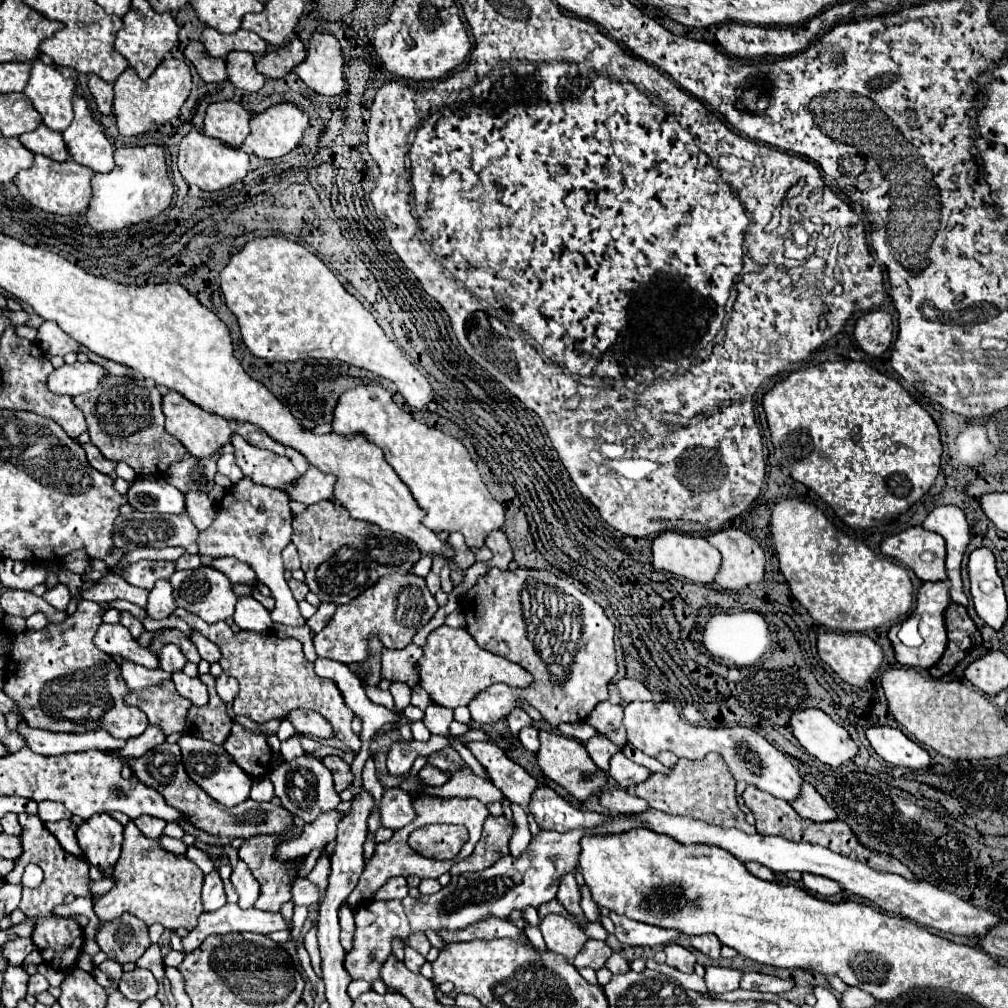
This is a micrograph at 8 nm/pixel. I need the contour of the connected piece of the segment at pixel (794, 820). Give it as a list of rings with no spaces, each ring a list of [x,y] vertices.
[[[747,785],[743,797],[745,797],[745,805],[753,811],[755,819],[757,819],[757,825],[755,825],[755,827],[757,827],[757,831],[759,831],[761,835],[781,835],[781,837],[787,837],[787,839],[791,839],[791,841],[817,843],[817,845],[823,845],[823,847],[827,847],[827,849],[831,849],[831,851],[835,851],[835,853],[841,853],[841,855],[845,855],[845,857],[857,859],[857,861],[861,861],[861,863],[867,863],[867,865],[873,867],[873,869],[889,871],[889,873],[897,873],[897,875],[907,875],[907,879],[909,879],[909,877],[911,877],[911,879],[915,877],[899,859],[895,859],[895,857],[891,857],[891,855],[885,855],[885,853],[875,853],[875,851],[863,847],[863,845],[857,841],[857,837],[851,833],[849,825],[843,823],[843,821],[839,821],[839,819],[823,821],[823,823],[815,823],[815,821],[811,821],[811,819],[803,819],[803,817],[799,817],[799,815],[795,813],[795,809],[793,809],[787,801],[777,799],[777,797],[769,795],[769,793],[753,787],[753,785]]]

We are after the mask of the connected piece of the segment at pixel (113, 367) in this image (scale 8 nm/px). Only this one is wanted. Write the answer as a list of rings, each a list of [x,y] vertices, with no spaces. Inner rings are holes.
[[[79,345],[79,349],[77,349],[77,353],[85,353],[93,363],[99,363],[99,365],[101,365],[107,373],[111,373],[111,375],[129,375],[129,369],[127,369],[127,367],[123,367],[123,365],[119,365],[119,363],[115,363],[115,361],[107,361],[107,359],[103,359],[103,357],[99,357],[99,355],[83,349],[81,345]]]

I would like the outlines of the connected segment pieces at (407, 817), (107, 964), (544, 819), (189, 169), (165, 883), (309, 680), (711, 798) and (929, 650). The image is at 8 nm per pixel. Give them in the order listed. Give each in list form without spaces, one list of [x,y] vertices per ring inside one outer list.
[[[385,789],[383,799],[379,803],[379,815],[381,815],[381,827],[387,829],[401,829],[415,817],[415,809],[411,807],[413,795],[401,791],[401,789]]]
[[[105,959],[105,961],[99,965],[99,969],[101,969],[103,973],[111,975],[111,977],[115,979],[115,985],[119,983],[119,975],[123,975],[123,969],[121,969],[121,965],[119,965],[117,961],[113,961],[113,959]]]
[[[541,785],[539,791],[535,791],[529,805],[529,813],[533,813],[541,829],[559,831],[559,833],[565,833],[569,829],[579,829],[579,827],[593,827],[595,823],[603,823],[603,819],[609,819],[607,815],[581,811],[573,807],[569,801],[565,801],[545,785]]]
[[[191,131],[179,143],[177,167],[189,185],[197,185],[203,191],[219,191],[241,181],[247,175],[249,155],[243,149],[233,149],[219,143],[219,139],[211,139],[199,131]]]
[[[129,821],[125,825],[125,839],[123,839],[123,849],[121,849],[121,857],[115,865],[115,887],[105,893],[103,897],[95,899],[95,913],[99,919],[117,919],[119,915],[123,913],[131,913],[135,917],[139,917],[141,921],[145,921],[147,925],[153,925],[153,923],[161,923],[165,929],[187,929],[191,931],[197,921],[199,921],[199,915],[205,913],[203,909],[203,903],[201,903],[201,887],[203,887],[203,873],[201,869],[189,861],[185,855],[173,855],[169,851],[165,851],[159,843],[159,839],[147,839],[137,827],[133,821]]]
[[[175,609],[173,615],[189,623],[193,631],[201,633],[221,649],[223,657],[219,665],[227,675],[235,677],[241,685],[241,691],[233,701],[235,715],[247,715],[255,723],[265,723],[271,719],[281,721],[293,709],[313,709],[321,713],[329,723],[333,723],[335,737],[339,741],[343,741],[353,753],[359,753],[361,741],[351,731],[353,711],[343,703],[343,697],[339,695],[339,689],[331,683],[331,679],[315,675],[313,663],[305,659],[303,645],[297,639],[279,639],[273,629],[267,629],[263,633],[257,631],[233,633],[233,629],[225,621],[211,625],[183,609]]]
[[[711,753],[701,761],[679,759],[669,775],[653,773],[647,781],[635,787],[635,795],[645,799],[649,807],[667,811],[671,815],[687,815],[693,819],[701,819],[711,825],[721,827],[739,827],[741,831],[755,833],[755,827],[745,821],[745,813],[739,809],[735,799],[735,777],[731,775],[729,767],[725,765],[719,753]]]
[[[935,581],[935,583],[923,583],[919,593],[917,593],[917,605],[915,605],[915,613],[921,615],[921,621],[919,621],[919,633],[923,637],[923,645],[921,647],[905,647],[899,639],[897,639],[897,631],[899,631],[899,625],[893,625],[889,629],[889,639],[891,639],[891,645],[893,645],[893,651],[895,651],[895,659],[901,663],[901,665],[909,665],[909,667],[921,667],[921,669],[929,669],[933,667],[945,647],[947,647],[947,631],[945,631],[945,623],[943,623],[943,611],[947,609],[947,605],[951,603],[949,599],[949,587],[945,581]]]

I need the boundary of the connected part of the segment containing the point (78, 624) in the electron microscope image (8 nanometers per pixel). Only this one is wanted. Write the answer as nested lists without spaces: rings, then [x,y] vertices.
[[[83,599],[75,615],[69,615],[61,623],[49,623],[41,631],[7,633],[11,651],[7,655],[3,691],[19,703],[31,727],[59,733],[83,733],[101,727],[125,741],[139,737],[147,729],[147,715],[123,703],[123,695],[129,689],[119,675],[119,665],[111,655],[93,645],[93,633],[99,625],[101,607]]]

